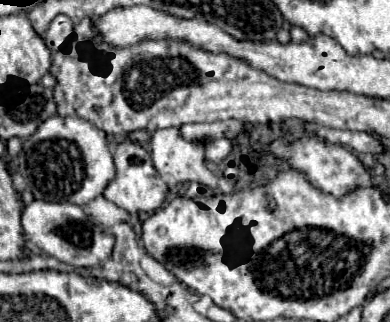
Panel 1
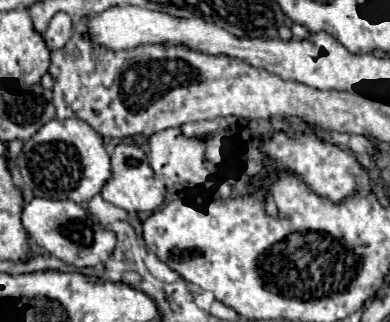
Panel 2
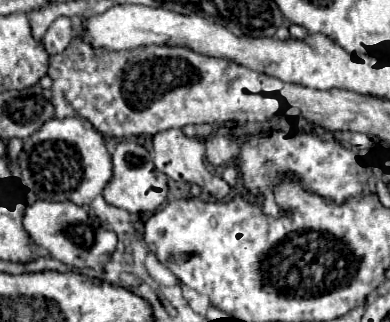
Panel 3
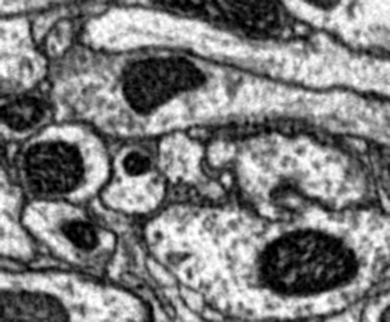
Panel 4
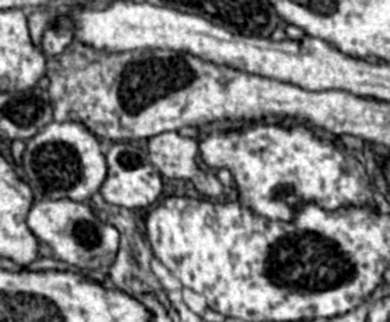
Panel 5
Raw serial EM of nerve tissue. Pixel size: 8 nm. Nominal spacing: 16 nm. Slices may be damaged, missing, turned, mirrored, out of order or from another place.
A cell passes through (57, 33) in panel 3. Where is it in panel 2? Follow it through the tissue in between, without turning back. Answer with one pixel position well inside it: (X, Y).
(59, 32)

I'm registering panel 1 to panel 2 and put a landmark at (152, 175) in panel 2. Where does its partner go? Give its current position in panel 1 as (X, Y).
(155, 174)

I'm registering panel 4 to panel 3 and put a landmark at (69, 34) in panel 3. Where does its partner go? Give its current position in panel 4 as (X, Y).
(70, 35)

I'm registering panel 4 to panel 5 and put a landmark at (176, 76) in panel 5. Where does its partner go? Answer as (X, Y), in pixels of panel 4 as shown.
(181, 76)

